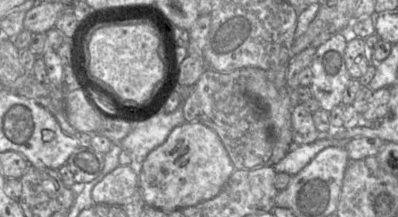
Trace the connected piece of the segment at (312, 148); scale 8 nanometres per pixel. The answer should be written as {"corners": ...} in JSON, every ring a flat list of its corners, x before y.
{"corners":[[317,139,315,142,292,146,285,157,273,167,277,173,291,176,300,172,320,151,327,147,345,147,349,140]]}

